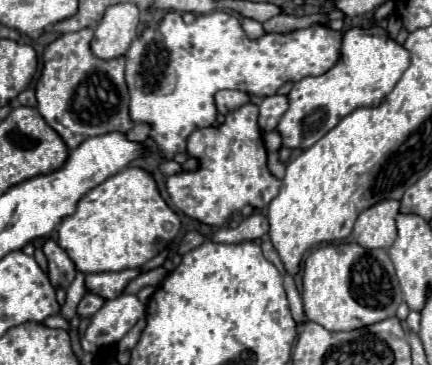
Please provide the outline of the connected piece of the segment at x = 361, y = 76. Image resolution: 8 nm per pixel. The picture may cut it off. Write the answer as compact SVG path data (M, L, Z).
M381 26L349 28L341 38L339 60L321 76L307 76L293 84L289 92L289 110L283 114L277 130L283 136L283 146L309 148L317 138L323 138L341 118L361 106L377 106L409 68L409 52L397 44Z

